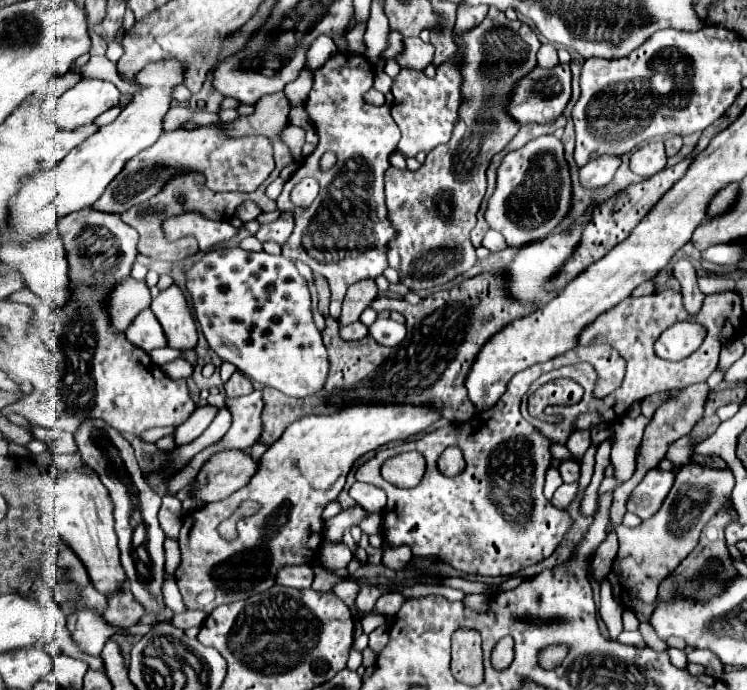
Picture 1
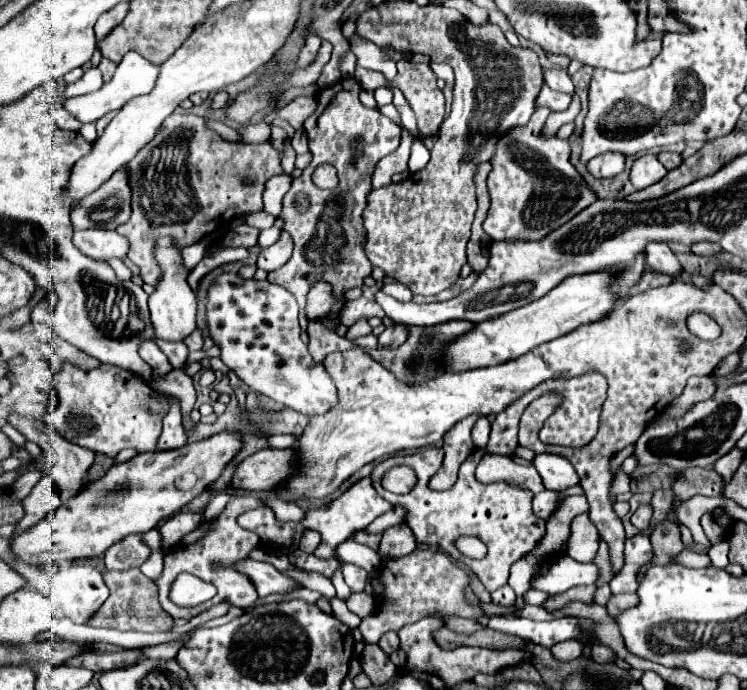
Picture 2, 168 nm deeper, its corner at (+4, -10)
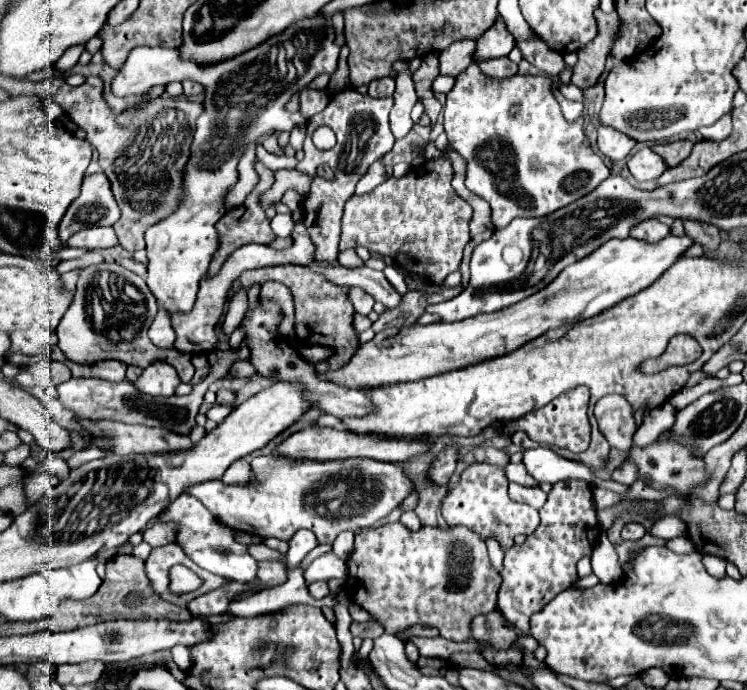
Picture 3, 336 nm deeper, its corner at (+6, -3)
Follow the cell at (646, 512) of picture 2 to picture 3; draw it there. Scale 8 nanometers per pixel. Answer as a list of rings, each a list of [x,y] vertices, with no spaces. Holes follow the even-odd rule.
[[[633,520],[625,522],[625,526],[623,526],[623,530],[621,530],[623,540],[629,540],[629,542],[639,540],[643,534],[645,534],[645,526],[643,526],[641,522],[633,522]]]

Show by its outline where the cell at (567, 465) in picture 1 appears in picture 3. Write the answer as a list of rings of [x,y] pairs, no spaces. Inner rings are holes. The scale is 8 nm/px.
[[[547,446],[525,450],[523,464],[527,466],[529,474],[535,476],[539,482],[555,484],[559,480],[571,480],[571,478],[587,480],[587,484],[595,482],[595,474],[591,472],[589,466],[575,460],[567,460]]]

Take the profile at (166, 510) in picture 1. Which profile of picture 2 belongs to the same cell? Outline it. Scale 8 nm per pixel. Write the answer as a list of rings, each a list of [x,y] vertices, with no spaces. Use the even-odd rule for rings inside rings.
[[[157,529],[147,531],[147,533],[143,535],[143,543],[145,543],[151,551],[157,551],[157,549],[161,547],[161,535],[159,535],[159,531],[157,531]]]

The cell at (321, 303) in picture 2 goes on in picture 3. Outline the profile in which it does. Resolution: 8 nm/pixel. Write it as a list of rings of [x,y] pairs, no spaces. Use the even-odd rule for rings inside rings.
[[[279,264],[279,266],[267,266],[267,268],[257,268],[257,270],[249,270],[243,272],[243,276],[239,276],[239,280],[235,280],[229,296],[233,296],[233,292],[239,286],[249,288],[255,282],[265,282],[265,280],[277,280],[283,282],[291,288],[293,298],[295,298],[295,316],[297,322],[305,322],[309,326],[309,330],[313,334],[319,336],[319,344],[325,346],[333,346],[337,350],[337,354],[333,354],[325,364],[317,366],[317,372],[326,372],[336,370],[346,364],[355,353],[355,344],[359,344],[357,340],[357,332],[353,330],[353,304],[349,300],[349,288],[347,286],[337,286],[327,282],[327,278],[323,274],[317,274],[315,270],[307,268],[307,266],[299,266],[299,264]]]

